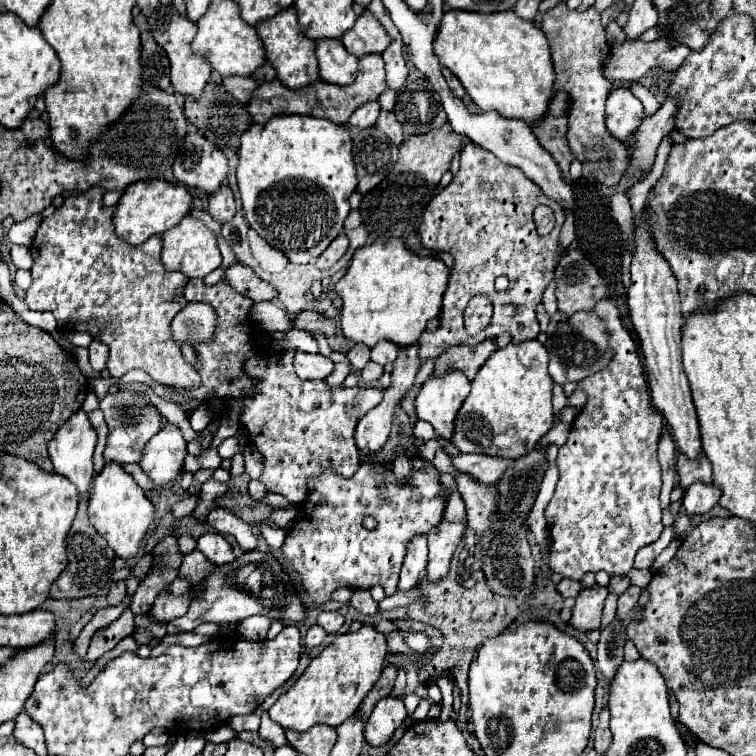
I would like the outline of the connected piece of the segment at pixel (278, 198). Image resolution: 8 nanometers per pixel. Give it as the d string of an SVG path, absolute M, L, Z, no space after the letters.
M277 115L265 124L253 124L241 135L237 183L249 225L271 247L283 251L291 263L315 263L341 233L349 213L349 195L357 187L351 135L345 125L307 115Z

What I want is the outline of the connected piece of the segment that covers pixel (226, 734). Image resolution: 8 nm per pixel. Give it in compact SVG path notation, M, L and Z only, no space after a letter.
M223 725L223 727L217 727L217 729L209 729L205 733L205 737L207 737L207 741L213 741L213 743L227 743L229 739L233 739L237 735L235 735L235 731L231 727Z

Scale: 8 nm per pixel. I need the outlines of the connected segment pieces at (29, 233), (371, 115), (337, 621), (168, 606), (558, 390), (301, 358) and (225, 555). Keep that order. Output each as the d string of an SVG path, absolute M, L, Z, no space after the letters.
M33 215L33 217L27 217L27 221L19 221L19 223L13 223L11 229L7 231L7 241L11 243L17 243L17 245L31 245L33 243L33 237L35 237L35 231L39 227L39 223L43 221L43 215Z
M365 103L363 107L359 107L359 111L355 111L355 115L351 115L351 119L347 121L347 127L349 131L353 133L359 133L363 129L369 129L375 125L377 121L377 115L379 115L379 103Z
M323 611L317 619L317 623L327 631L327 633L337 633L339 627L343 625L343 615L337 613L337 611Z
M165 591L165 593L161 593L161 595L155 599L155 603L153 603L153 607L151 607L149 613L151 613L155 619L167 623L167 621L177 619L179 615L183 615L183 613L187 611L187 607L189 607L187 595L173 597L173 595L169 595L169 593Z
M559 383L553 385L553 411L555 411L555 417L559 421L559 411L567 405L567 399L565 399L565 393L563 393L563 387L559 387Z
M295 351L293 367L301 379L325 379L333 371L333 361L319 353Z
M203 533L199 539L197 539L197 549L211 561L211 563L229 563L235 559L233 555L233 549L229 545L229 541L219 535L219 533Z

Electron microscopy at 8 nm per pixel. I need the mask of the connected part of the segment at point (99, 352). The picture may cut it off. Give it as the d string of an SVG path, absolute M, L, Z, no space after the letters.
M93 339L91 345L89 345L89 361L91 361L91 367L99 373L99 371L105 369L107 359L109 359L109 347L105 343L101 343L99 339Z

